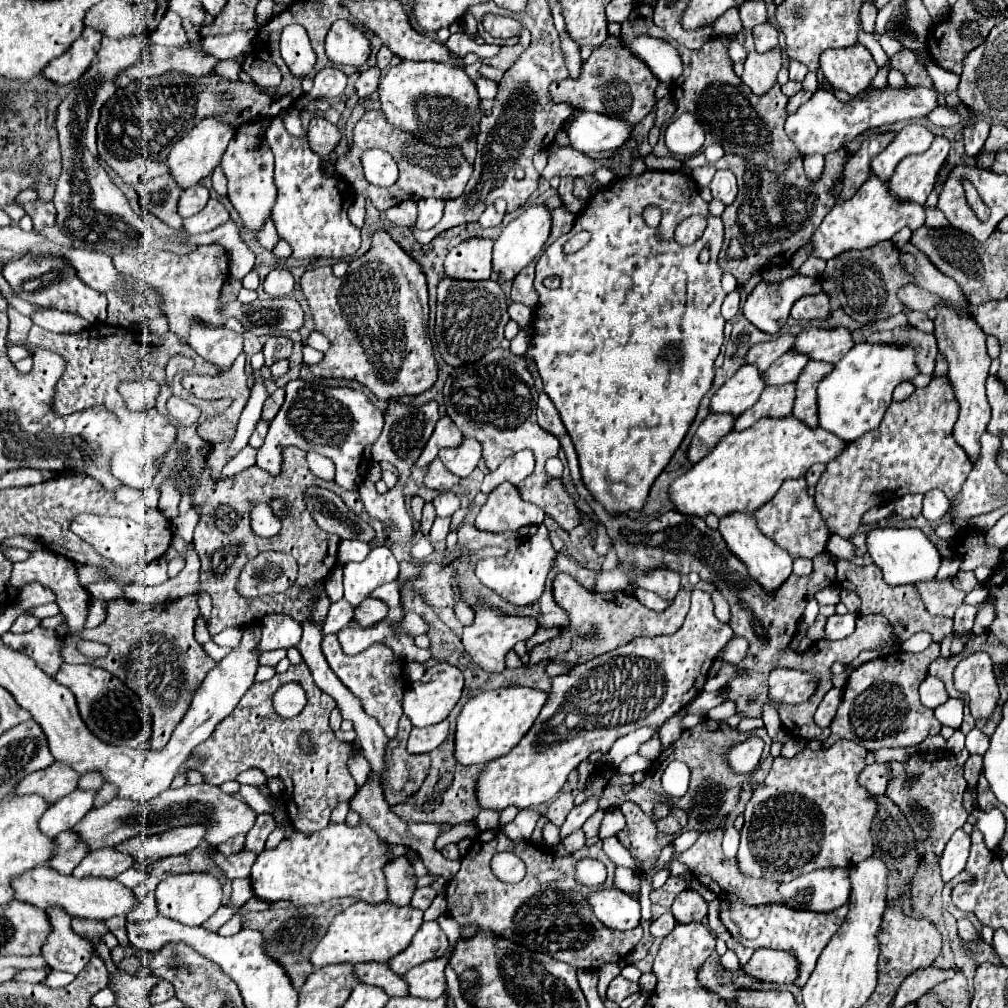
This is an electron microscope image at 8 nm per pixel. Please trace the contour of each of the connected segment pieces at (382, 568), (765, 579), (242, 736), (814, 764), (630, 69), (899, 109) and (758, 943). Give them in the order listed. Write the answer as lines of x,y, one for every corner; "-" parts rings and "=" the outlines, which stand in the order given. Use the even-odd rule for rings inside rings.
376,547
360,563
344,565
344,599
358,609
368,593
396,579
396,557
388,547
=
728,513
728,515
720,517
718,531
722,533
728,549
732,553
736,553
740,557
740,561
746,563
746,567
750,569
750,575
754,575
754,579
758,583
762,583
762,587
768,593
774,593
774,589
778,589
778,585
782,585
782,581
786,581
786,577
792,573
792,557
756,527
754,515
750,515
750,513
=
292,665
286,673
276,673
270,681
254,683
244,693
236,709
216,726
212,735
198,745
191,755
203,758
198,771
202,771
204,781
210,785
232,781
238,777
238,773
250,767
262,769
266,777
280,777
284,781
282,801
292,825
304,833
314,833
328,827
332,809
342,801
350,801
350,797
356,793
356,781
348,771
348,759
358,753
358,745
357,742
346,743
336,739
328,723
334,707
336,701
314,685
308,665
-
288,681
298,681
308,695
306,709
292,719
278,717
272,707
272,695
282,683
-
300,731
310,731
314,739
314,751
310,755
296,747
296,737
=
840,739
828,749
804,749
792,759
776,757
766,781
754,791
744,811
744,827
740,831
738,867
744,875
766,877
772,881
792,881
804,873
820,867
854,867
872,855
870,823
876,813
872,795
856,783
858,773
864,769
866,749
862,745
=
612,39
612,43
606,43
588,57
578,79
566,77
562,81
554,81
550,85
550,99
554,103
568,103
580,111
596,111
614,119
624,119
628,125
636,125
656,105
656,85
658,79
652,71
=
884,87
862,99
852,99
850,103
842,103
834,93
818,89
810,101
806,101
794,115
786,119
786,135
804,155
816,155
816,153
828,155
870,127
880,127
896,121
922,119
928,117
928,113
934,111
936,107
938,107
938,91
928,87
904,87
904,89
=
722,903
722,923
730,931
730,935
740,941
744,947
760,949
760,947
770,947
770,949
786,949
792,951
798,961
800,961
800,979
798,987
806,983
808,973
814,969
818,955
830,941
830,937
840,929
842,919
846,919
848,907
840,907
834,913
802,913
802,911
792,911
786,909
786,905
742,905
742,903

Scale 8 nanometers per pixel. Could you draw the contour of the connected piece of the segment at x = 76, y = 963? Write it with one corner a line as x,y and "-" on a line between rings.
54,905
46,909
52,931
46,937
46,945
40,947
40,955
52,969
80,973
88,961
94,957
90,941
84,941
72,929
72,917
64,913
62,907

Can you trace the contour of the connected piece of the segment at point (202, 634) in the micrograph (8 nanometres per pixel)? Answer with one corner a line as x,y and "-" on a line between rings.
198,617
198,621
196,621
196,641
198,641
200,645
204,645
204,643
208,643
210,639
212,639
212,635
208,633
206,621
204,621
202,617

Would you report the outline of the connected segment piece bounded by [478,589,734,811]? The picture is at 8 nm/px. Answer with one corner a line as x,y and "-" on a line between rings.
692,589
692,605
686,615
684,625
674,635
660,635
660,637
636,637
634,641
628,641
626,645
608,651
596,659
590,659
586,663
574,665
564,675
552,677
552,689
548,693
548,701
542,707
542,713
538,715
534,729
522,739
522,745
516,745
514,751
510,751
506,757
494,759
486,763
484,773
478,777
478,801
480,807
502,811
508,805
516,805
518,809
526,809
532,805
540,805
562,789
562,785
568,779
568,773
578,767
580,761
588,759
590,753
602,751
608,753
612,743
640,727
656,725
660,727
672,715
678,713
702,691
706,675
702,677
702,665
706,663
706,671
710,669
712,661
716,659
716,653
734,637
732,629
718,621
714,615
714,603
712,595
700,589

